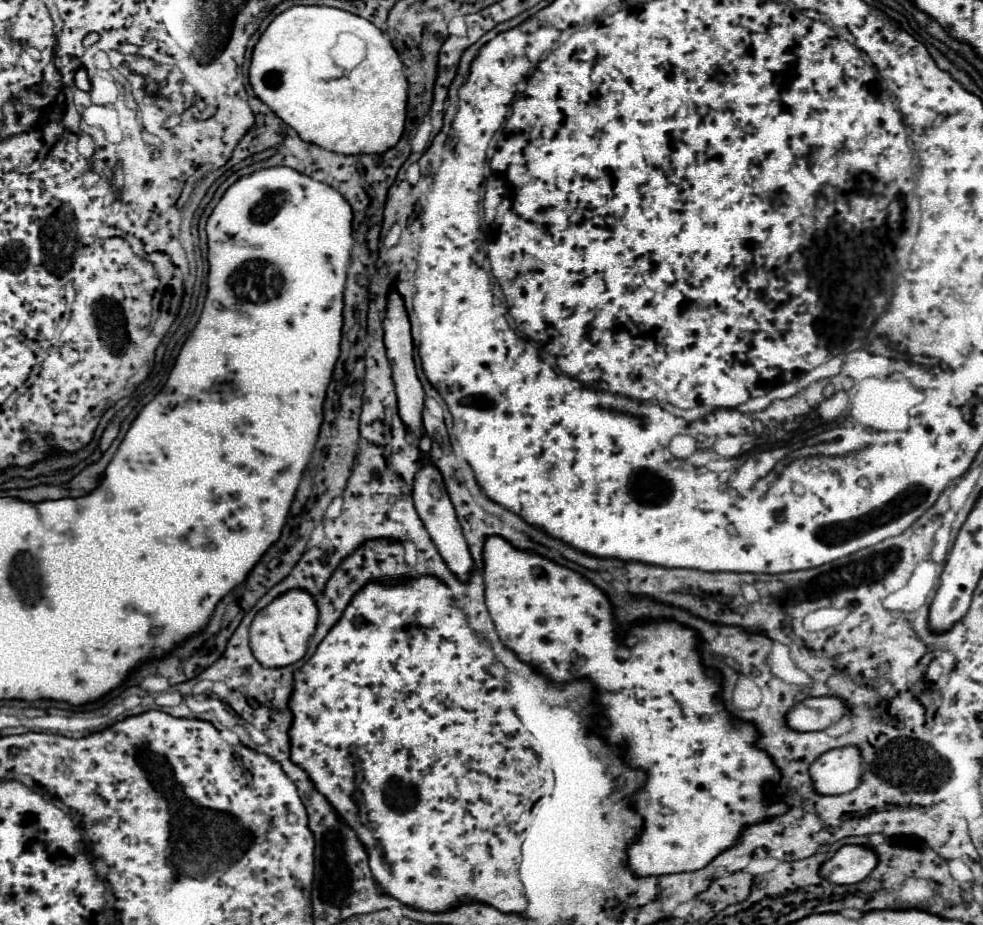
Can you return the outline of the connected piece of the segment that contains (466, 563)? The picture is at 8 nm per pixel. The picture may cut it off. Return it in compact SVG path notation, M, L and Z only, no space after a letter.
M423 466L417 476L415 476L415 484L413 484L413 500L415 500L415 508L417 508L417 514L423 522L423 526L427 528L427 532L431 534L431 540L433 544L437 546L441 558L445 560L447 568L461 580L461 582L467 582L469 580L469 574L473 570L473 558L469 554L469 548L467 548L467 542L463 538L463 532L461 532L461 526L459 526L459 520L453 512L453 504L445 492L445 484L443 484L443 478L439 474L439 470L435 466Z

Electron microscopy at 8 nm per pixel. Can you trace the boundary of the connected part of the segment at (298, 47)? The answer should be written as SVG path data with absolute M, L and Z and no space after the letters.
M291 6L281 12L261 34L253 48L249 82L255 94L305 142L337 154L377 154L393 148L405 126L407 80L403 64L385 38L369 20L329 6Z

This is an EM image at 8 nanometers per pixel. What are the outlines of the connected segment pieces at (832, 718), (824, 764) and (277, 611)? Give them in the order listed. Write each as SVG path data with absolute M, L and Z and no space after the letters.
M825 696L825 698L805 698L787 712L785 720L787 726L795 732L813 732L829 728L843 716L847 716L845 702L837 696Z
M835 748L821 754L809 768L817 794L845 794L861 782L861 756L857 748Z
M285 592L285 596L279 596L273 600L267 610L259 610L257 616L251 622L249 630L249 644L253 650L253 656L259 660L265 668L283 668L289 664L295 664L301 660L307 652L307 640L313 636L317 626L317 604L313 596L307 592Z

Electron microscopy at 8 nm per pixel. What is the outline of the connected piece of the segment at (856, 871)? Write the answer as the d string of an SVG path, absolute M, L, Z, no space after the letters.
M843 846L819 868L819 876L831 884L857 884L877 866L877 856L863 846Z

